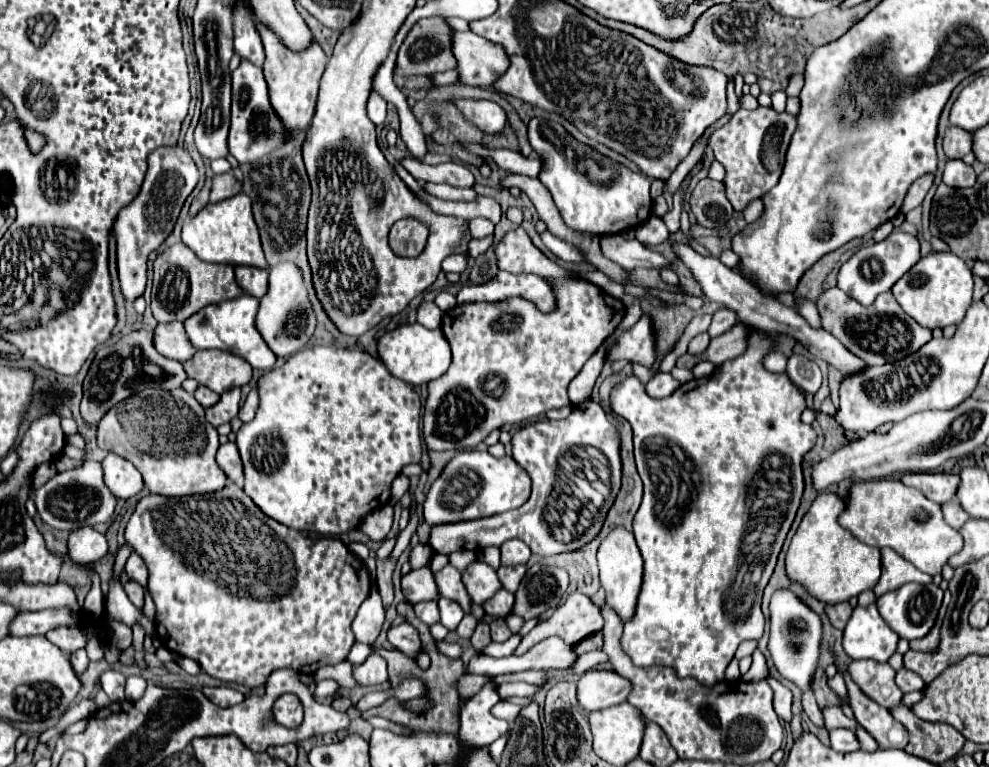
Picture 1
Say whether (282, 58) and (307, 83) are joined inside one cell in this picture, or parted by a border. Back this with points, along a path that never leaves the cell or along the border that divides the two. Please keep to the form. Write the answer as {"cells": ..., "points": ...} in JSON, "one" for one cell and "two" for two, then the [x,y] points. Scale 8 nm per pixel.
{"cells":"one","points":[[300,86]]}

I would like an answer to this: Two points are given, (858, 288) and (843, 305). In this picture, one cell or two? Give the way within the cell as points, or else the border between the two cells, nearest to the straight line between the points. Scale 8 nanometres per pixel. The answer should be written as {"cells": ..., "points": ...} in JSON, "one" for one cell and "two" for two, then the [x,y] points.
{"cells":"two","points":[[837,286],[844,293],[847,293],[850,297],[856,299],[858,303],[865,306],[872,305],[876,297],[880,296],[880,293],[892,290]]}

